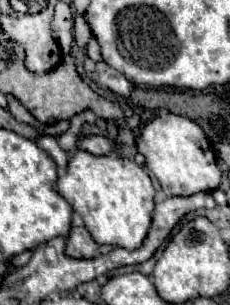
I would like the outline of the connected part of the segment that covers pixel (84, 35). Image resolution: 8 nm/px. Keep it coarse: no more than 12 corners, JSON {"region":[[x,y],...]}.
{"region":[[76,18],[76,44],[84,48],[90,38],[88,22]]}

